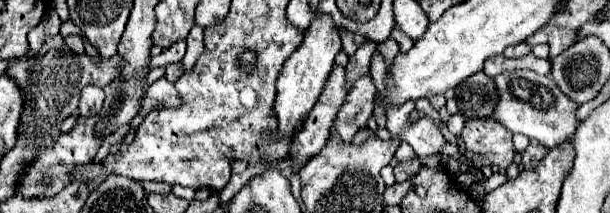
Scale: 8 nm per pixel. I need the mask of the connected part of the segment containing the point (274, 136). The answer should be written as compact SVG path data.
M322 16L322 18L314 20L312 28L306 30L302 44L286 60L286 64L284 64L278 80L276 80L278 94L276 94L276 102L274 102L274 114L276 114L276 122L278 122L278 132L272 132L270 140L280 140L280 138L292 138L294 136L300 122L314 108L328 74L332 72L334 56L340 50L342 50L342 46L340 46L340 38L338 38L338 28L330 20L330 16Z

